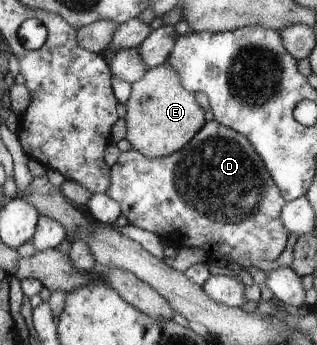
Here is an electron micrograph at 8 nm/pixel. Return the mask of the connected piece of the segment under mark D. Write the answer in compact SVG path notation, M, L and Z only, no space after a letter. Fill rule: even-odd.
M218 120L208 121L190 143L174 155L152 159L130 149L121 152L110 168L111 180L106 194L120 204L122 215L128 218L129 224L149 230L164 242L178 243L187 249L199 248L208 258L216 260L226 257L230 260L272 261L278 259L286 248L290 232L280 220L287 204L284 194L272 180L251 141Z

